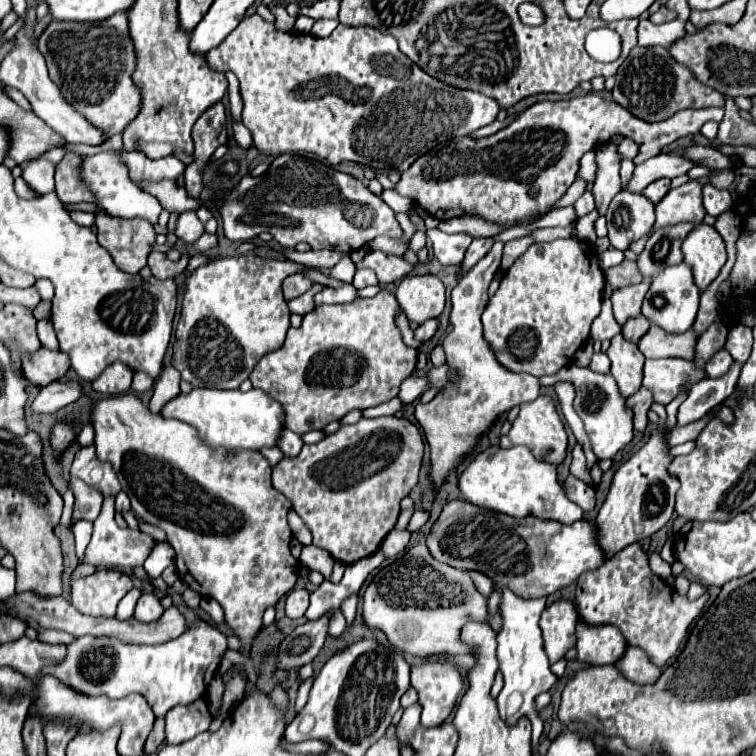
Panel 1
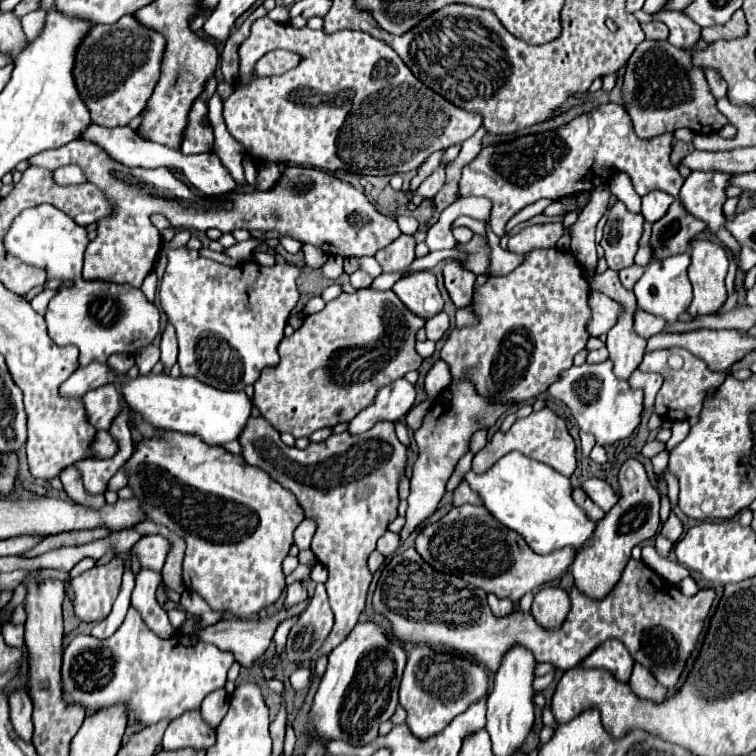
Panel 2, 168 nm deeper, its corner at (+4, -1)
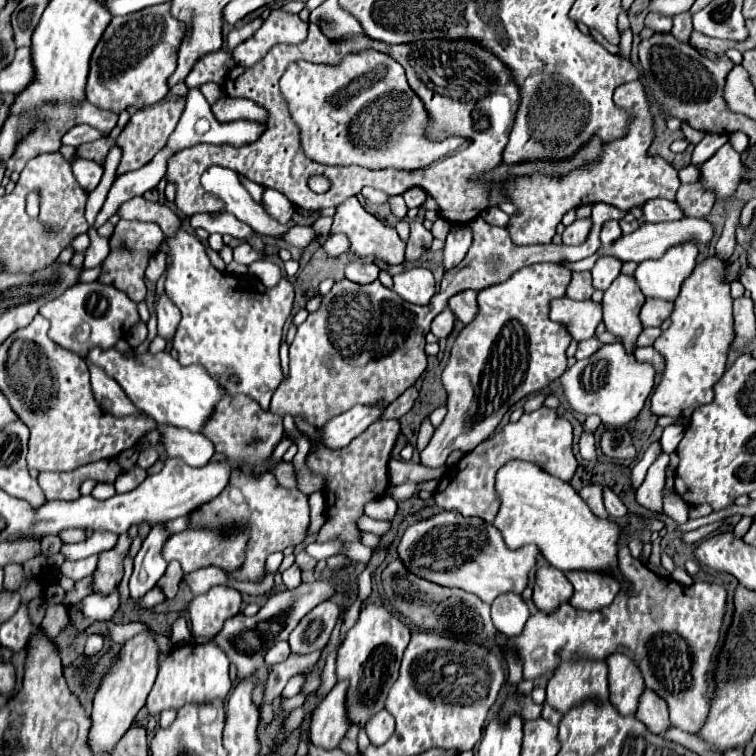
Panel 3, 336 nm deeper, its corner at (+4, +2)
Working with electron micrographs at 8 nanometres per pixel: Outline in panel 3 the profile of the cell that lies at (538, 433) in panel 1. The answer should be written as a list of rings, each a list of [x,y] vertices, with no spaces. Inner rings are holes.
[[[540,407],[538,411],[524,413],[520,421],[508,423],[498,433],[482,441],[474,451],[466,453],[452,469],[454,477],[446,483],[446,477],[440,481],[434,501],[440,509],[456,509],[464,517],[480,517],[488,523],[494,521],[498,513],[498,499],[494,493],[494,475],[510,459],[524,459],[540,465],[554,477],[570,481],[578,469],[578,461],[572,451],[572,425],[556,415],[556,409]]]

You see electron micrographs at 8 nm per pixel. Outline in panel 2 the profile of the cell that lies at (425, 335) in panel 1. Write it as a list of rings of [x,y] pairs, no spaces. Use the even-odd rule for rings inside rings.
[[[440,312],[436,316],[432,316],[428,322],[426,322],[426,334],[428,334],[428,340],[432,342],[438,342],[446,330],[450,328],[450,318],[446,312]]]

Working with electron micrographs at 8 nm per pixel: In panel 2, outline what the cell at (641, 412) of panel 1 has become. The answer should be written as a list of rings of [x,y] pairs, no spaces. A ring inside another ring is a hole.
[[[634,370],[628,382],[630,382],[632,388],[642,388],[644,390],[644,406],[652,408],[654,406],[654,398],[656,398],[660,386],[662,386],[662,376],[654,374],[654,372]]]

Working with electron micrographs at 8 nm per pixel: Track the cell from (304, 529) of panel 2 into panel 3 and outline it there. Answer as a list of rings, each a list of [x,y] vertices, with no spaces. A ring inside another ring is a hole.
[[[322,491],[312,493],[310,495],[310,525],[306,529],[308,537],[312,537],[324,525],[324,509],[326,509],[326,501]]]

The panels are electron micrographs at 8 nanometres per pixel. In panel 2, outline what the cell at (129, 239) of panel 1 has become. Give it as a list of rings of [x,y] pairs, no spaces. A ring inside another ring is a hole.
[[[74,140],[58,150],[42,152],[30,158],[30,164],[50,170],[66,164],[78,164],[86,172],[88,180],[102,188],[118,208],[110,220],[98,222],[98,236],[88,244],[84,254],[84,280],[104,280],[140,288],[144,278],[153,271],[162,243],[159,230],[150,222],[150,214],[154,212],[164,214],[174,226],[186,226],[202,232],[210,228],[218,228],[220,232],[232,232],[236,228],[262,232],[276,230],[304,244],[314,244],[330,256],[340,254],[344,258],[374,256],[400,236],[396,220],[376,212],[360,190],[316,168],[286,166],[280,182],[268,192],[256,190],[252,194],[234,192],[232,196],[198,198],[186,184],[174,178],[170,170],[124,166],[112,160],[98,144],[86,140]]]

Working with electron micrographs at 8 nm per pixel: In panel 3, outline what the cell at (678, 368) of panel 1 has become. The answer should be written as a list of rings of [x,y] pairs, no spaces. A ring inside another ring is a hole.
[[[710,255],[696,265],[692,275],[684,281],[680,297],[674,301],[672,325],[654,341],[654,349],[666,363],[650,407],[658,417],[690,417],[698,405],[712,401],[712,387],[726,371],[726,355],[734,339],[734,331],[730,285],[722,281],[724,267],[726,263],[718,255]]]

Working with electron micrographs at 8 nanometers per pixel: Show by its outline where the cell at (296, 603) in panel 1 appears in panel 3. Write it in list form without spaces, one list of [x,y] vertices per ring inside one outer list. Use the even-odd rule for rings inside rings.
[[[292,565],[290,569],[286,569],[282,573],[282,579],[284,579],[284,585],[288,589],[296,589],[302,583],[302,571],[300,571],[300,567],[298,565]]]

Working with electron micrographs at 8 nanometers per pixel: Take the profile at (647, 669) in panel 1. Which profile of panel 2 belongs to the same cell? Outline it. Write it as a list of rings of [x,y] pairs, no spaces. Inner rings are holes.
[[[640,664],[634,666],[628,686],[640,700],[650,700],[654,704],[662,704],[668,698],[668,690],[662,688],[662,684],[658,684],[654,680],[654,676],[650,672],[646,672],[646,668],[642,668]]]

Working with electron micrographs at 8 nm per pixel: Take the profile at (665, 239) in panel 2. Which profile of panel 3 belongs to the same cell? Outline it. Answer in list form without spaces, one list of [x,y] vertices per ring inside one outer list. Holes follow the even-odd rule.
[[[698,183],[692,185],[682,185],[676,195],[676,203],[684,211],[684,217],[706,217],[710,215],[710,209],[714,205],[714,195],[704,193]]]

